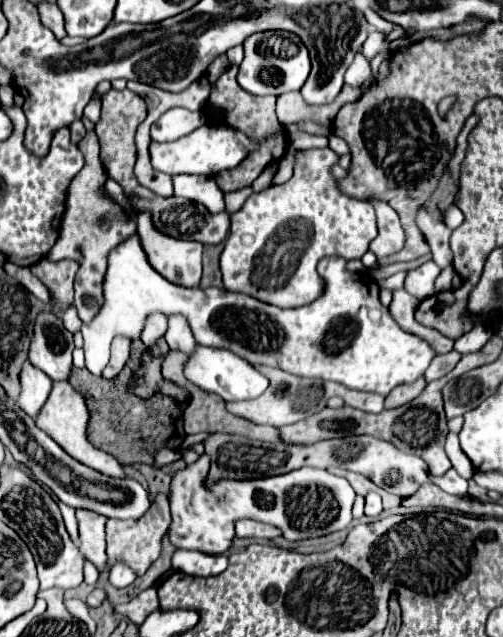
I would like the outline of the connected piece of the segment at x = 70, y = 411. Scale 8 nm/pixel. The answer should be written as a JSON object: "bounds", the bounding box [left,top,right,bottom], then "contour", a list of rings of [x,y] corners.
{"bounds":[35,382,123,478],"contour":[[[53,382],[53,388],[49,392],[49,398],[45,400],[43,408],[39,410],[35,424],[37,428],[41,428],[43,432],[47,432],[71,458],[75,458],[77,462],[105,474],[105,476],[113,476],[113,478],[123,478],[123,468],[121,464],[107,452],[97,450],[85,436],[87,430],[87,420],[89,420],[89,412],[85,406],[85,400],[79,392],[75,392],[75,388],[69,382]]]}

